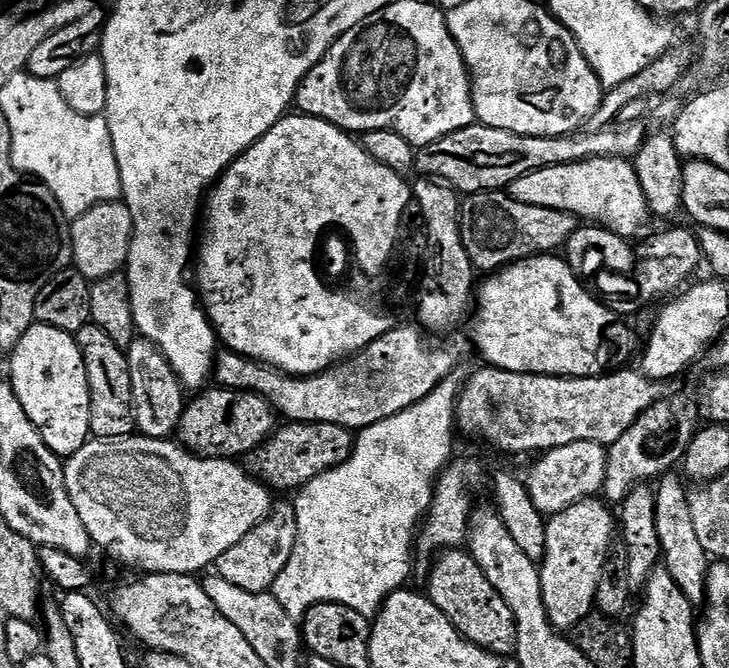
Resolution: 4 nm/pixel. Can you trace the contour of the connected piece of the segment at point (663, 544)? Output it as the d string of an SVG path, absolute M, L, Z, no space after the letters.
M665 474L659 477L654 488L662 564L668 569L670 578L678 582L678 590L682 590L682 594L694 606L700 606L704 603L710 558L706 550L702 550L702 542L698 542L698 533L694 530L694 517L690 514L690 502L688 501L689 489L684 488L685 481L679 475L677 476Z

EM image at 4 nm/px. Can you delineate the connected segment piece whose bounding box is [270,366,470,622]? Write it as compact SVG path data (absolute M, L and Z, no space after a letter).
M464 366L456 368L449 376L442 378L442 382L438 382L438 386L434 386L434 390L430 390L430 394L426 394L426 398L422 398L422 402L414 402L414 406L410 406L390 418L382 418L382 422L374 422L374 426L359 429L350 458L346 458L346 462L336 464L330 470L318 474L318 478L314 478L295 493L294 507L298 518L298 538L294 542L294 554L290 554L290 562L286 562L282 574L278 574L278 578L273 582L270 589L276 601L282 606L282 610L286 610L286 614L290 614L292 620L303 621L304 615L315 604L325 604L326 602L350 606L354 610L358 610L358 614L375 618L380 615L380 608L384 604L384 599L391 592L401 591L407 585L404 583L407 582L408 575L412 572L412 552L414 556L414 541L417 539L418 529L428 514L428 507L432 505L432 499L436 493L436 481L440 479L441 472L448 467L453 459L452 431L455 433L458 428L456 404L460 401L460 392L464 389L464 384L470 375L469 369L466 370L466 368Z

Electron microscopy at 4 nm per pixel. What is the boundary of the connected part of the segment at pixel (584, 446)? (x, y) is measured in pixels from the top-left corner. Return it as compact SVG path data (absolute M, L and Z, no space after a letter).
M574 442L570 446L549 448L539 459L533 466L532 473L526 476L526 483L534 506L543 512L545 517L551 518L580 500L595 497L603 489L608 461L608 450L603 444Z

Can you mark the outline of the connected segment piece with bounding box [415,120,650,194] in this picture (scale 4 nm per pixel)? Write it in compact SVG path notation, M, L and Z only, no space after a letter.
M638 120L629 124L617 123L597 132L577 130L567 136L523 136L474 122L468 128L438 138L438 142L430 142L419 149L415 171L420 172L421 177L435 178L455 188L460 194L495 192L507 189L518 178L539 168L577 164L583 160L607 156L619 160L635 158L650 135L646 125L644 120Z

